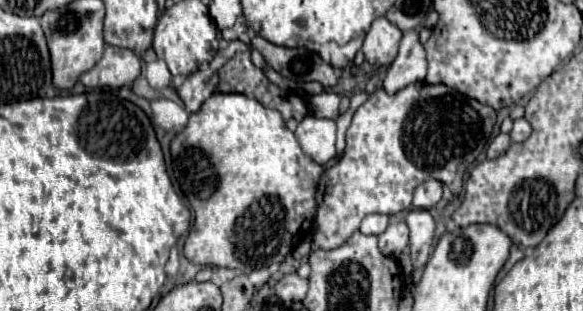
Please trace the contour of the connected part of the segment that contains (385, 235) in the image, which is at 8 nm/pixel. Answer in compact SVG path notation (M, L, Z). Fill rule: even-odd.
M405 221L391 223L379 235L379 249L381 249L381 253L385 253L389 257L399 257L407 245L409 245L409 229L407 229Z

